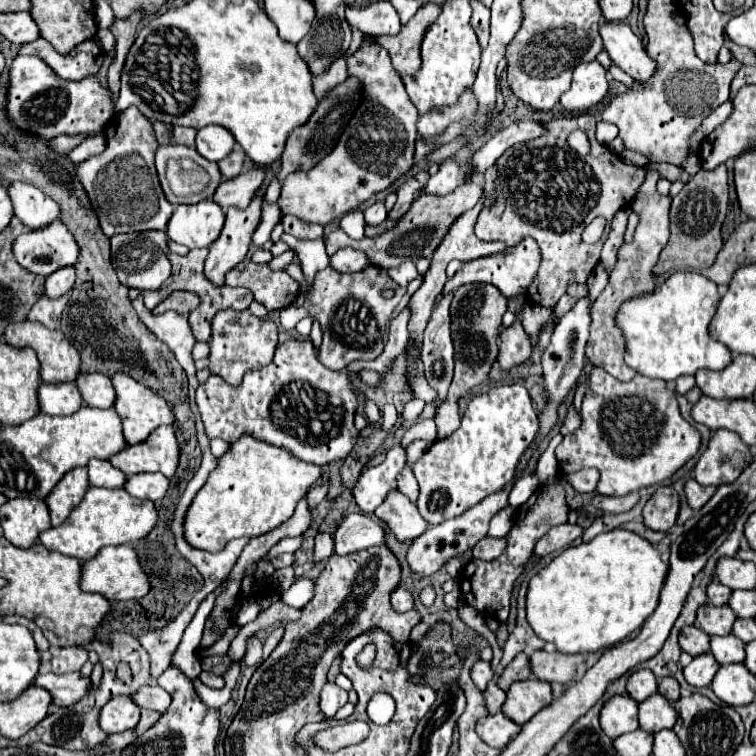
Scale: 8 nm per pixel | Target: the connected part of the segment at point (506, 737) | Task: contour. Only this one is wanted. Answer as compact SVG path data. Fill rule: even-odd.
M502 712L490 714L476 722L476 734L492 748L504 750L514 734L520 732L520 726L508 720Z

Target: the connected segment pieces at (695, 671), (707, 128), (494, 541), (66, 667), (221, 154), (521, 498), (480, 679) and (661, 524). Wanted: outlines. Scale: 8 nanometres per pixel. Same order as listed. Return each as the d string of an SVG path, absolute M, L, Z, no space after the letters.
M710 652L698 654L696 658L692 658L692 662L684 668L684 678L688 684L702 688L702 686L710 686L716 670L720 668L720 664L712 658Z
M726 100L724 104L720 104L720 106L702 122L702 126L698 128L698 132L692 136L692 140L690 140L690 152L696 154L696 148L700 146L700 142L702 142L716 126L720 126L724 120L728 120L730 114L732 114L732 100Z
M482 538L476 546L474 546L474 550L472 550L472 554L474 554L474 558L478 558L478 560L494 560L494 558L498 558L502 552L506 550L506 538Z
M68 646L56 650L50 664L54 674L66 674L66 672L78 672L86 662L88 662L88 650L80 646Z
M206 126L204 130L198 130L196 136L196 150L212 162L220 162L222 158L226 158L232 152L234 144L236 140L232 138L232 132L224 126Z
M526 474L524 478L520 478L520 480L514 484L514 488L512 488L510 496L508 496L508 506L512 506L512 508L522 506L522 504L532 496L532 492L534 492L536 488L538 488L538 478L536 478L536 474Z
M476 660L474 666L470 668L470 678L472 678L472 682L474 682L480 690L484 690L486 684L488 684L488 680L492 680L490 664L484 662L484 660Z
M660 486L642 510L644 524L656 532L668 532L678 516L678 494L670 486Z

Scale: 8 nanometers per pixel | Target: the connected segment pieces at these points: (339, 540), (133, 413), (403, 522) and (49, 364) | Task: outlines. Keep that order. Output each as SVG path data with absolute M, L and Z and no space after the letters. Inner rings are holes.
M362 512L348 514L334 532L334 550L340 556L364 550L366 546L376 546L380 542L384 542L382 526Z
M114 374L112 386L116 392L114 410L122 420L122 434L128 444L142 442L156 426L174 422L164 398L144 388L128 374Z
M390 490L386 500L376 508L374 514L384 520L390 532L402 542L418 538L428 528L418 508L398 490Z
M14 322L6 326L4 340L16 348L20 346L30 346L36 350L38 360L40 360L40 378L42 382L68 382L76 380L76 374L80 372L80 356L76 348L66 340L66 336L60 330L50 330L40 322Z

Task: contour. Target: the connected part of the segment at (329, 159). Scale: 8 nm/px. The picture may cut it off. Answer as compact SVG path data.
M364 36L360 48L348 56L348 74L362 84L362 102L344 128L334 150L310 172L292 172L284 184L278 206L304 222L326 226L358 208L368 198L404 178L412 168L414 142L418 138L418 110L412 106L402 78L396 74L388 50Z

